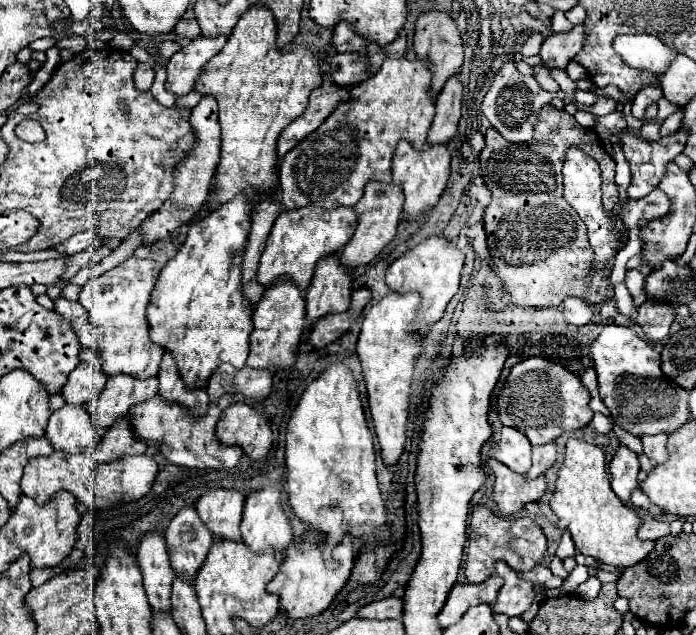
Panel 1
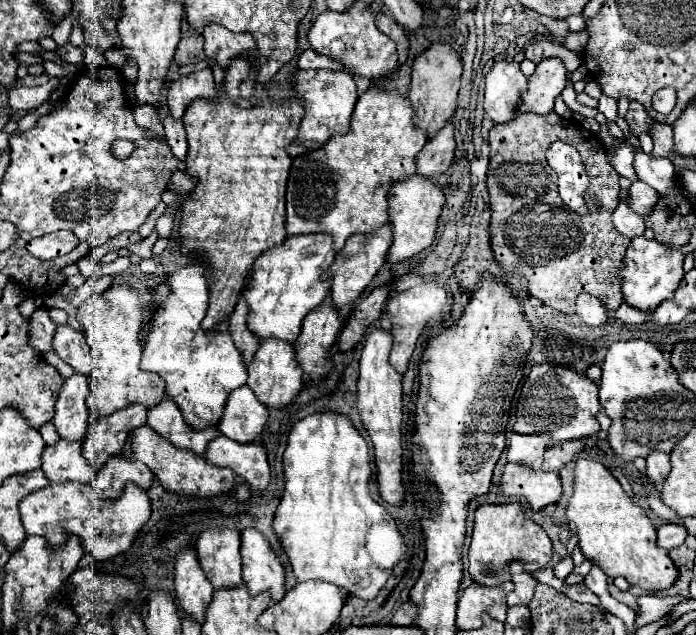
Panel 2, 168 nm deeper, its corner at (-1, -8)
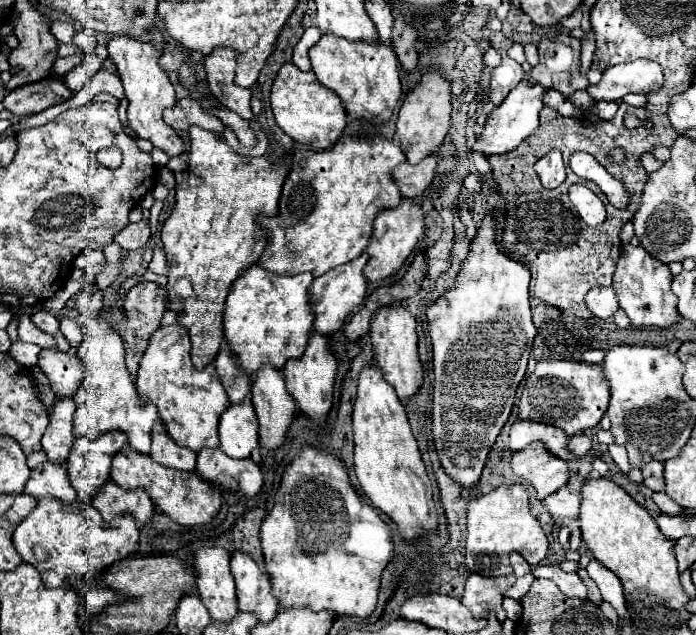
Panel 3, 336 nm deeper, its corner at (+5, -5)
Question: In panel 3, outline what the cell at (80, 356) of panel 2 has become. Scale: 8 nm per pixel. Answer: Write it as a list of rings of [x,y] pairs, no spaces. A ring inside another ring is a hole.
[[[43,349],[39,353],[39,367],[47,375],[55,395],[75,395],[85,375],[85,365],[79,357],[59,349]]]

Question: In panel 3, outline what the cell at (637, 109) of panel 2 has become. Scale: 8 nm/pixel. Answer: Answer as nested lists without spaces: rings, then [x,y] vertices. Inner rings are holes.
[[[625,102],[620,103],[616,116],[611,121],[601,121],[599,131],[595,131],[594,124],[587,121],[586,115],[584,119],[583,117],[581,119],[563,117],[557,111],[543,107],[541,125],[533,135],[529,135],[511,153],[489,157],[489,163],[493,167],[493,179],[497,183],[497,191],[505,199],[505,223],[503,223],[503,233],[501,233],[501,247],[505,247],[505,251],[513,253],[521,263],[525,263],[531,269],[533,295],[537,299],[541,299],[547,305],[557,307],[562,312],[569,312],[579,317],[589,317],[583,295],[593,287],[611,285],[615,263],[621,253],[622,244],[619,238],[621,225],[633,219],[641,202],[641,191],[647,179],[647,171],[641,169],[641,165],[637,163],[637,157],[641,157],[641,153],[645,151],[651,151],[659,143],[671,147],[675,139],[677,139],[677,133],[671,129],[667,115],[649,115],[645,109],[632,108]],[[631,112],[635,113],[641,121],[653,123],[653,129],[639,125],[635,131],[627,131],[623,122],[625,115]],[[615,145],[621,145],[625,153],[629,153],[623,163],[613,163],[607,157],[609,149]],[[553,147],[563,151],[566,180],[556,189],[545,189],[533,165],[539,157],[543,157]],[[575,151],[591,153],[597,161],[601,161],[601,165],[606,165],[606,170],[611,176],[627,187],[631,199],[629,199],[629,207],[626,210],[615,209],[607,201],[607,197],[597,189],[595,183],[585,181],[571,171],[569,157]],[[575,183],[583,183],[599,195],[603,205],[607,207],[605,223],[597,227],[585,227],[581,221],[573,221],[573,205],[568,198],[568,189]]]

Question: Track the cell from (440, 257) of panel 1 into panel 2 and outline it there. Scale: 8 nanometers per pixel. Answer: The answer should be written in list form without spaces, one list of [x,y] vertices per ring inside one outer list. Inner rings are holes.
[[[423,282],[421,286],[417,288],[411,288],[411,290],[405,290],[393,298],[389,298],[387,302],[387,308],[385,308],[385,314],[391,322],[391,334],[393,334],[393,350],[391,350],[391,366],[397,368],[399,374],[405,374],[407,372],[407,364],[409,364],[409,358],[415,350],[415,344],[417,344],[417,338],[423,330],[423,326],[429,322],[429,318],[433,318],[435,314],[439,314],[443,310],[447,302],[447,294],[443,290],[443,286],[439,282]]]

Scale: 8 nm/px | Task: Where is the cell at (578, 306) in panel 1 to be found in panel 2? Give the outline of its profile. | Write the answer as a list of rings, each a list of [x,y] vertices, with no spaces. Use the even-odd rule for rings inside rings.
[[[581,294],[577,298],[577,314],[579,314],[581,322],[589,324],[589,326],[601,326],[607,322],[607,310],[605,310],[603,302],[589,294]]]

